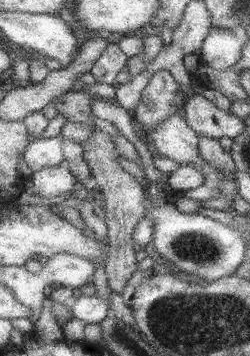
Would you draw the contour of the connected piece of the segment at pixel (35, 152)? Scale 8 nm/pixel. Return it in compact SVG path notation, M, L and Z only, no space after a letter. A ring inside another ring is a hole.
M57 135L51 138L36 138L30 143L23 158L33 173L47 167L57 167L65 161L63 140L62 135Z

